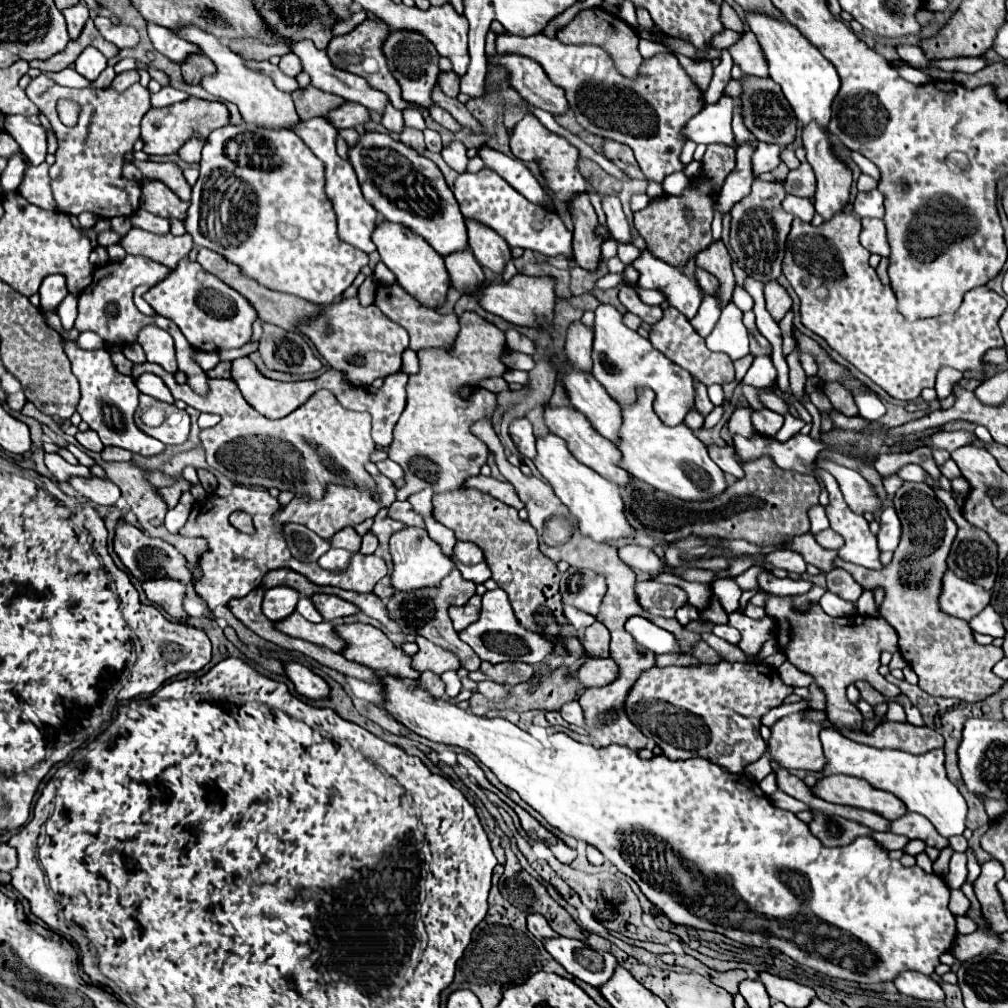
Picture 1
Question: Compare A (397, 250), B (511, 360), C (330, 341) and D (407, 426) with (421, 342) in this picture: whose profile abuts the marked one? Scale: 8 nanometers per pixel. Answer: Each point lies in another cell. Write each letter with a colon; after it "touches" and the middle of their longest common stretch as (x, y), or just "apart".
A: touches (414, 297)
B: apart
C: touches (394, 322)
D: touches (451, 343)

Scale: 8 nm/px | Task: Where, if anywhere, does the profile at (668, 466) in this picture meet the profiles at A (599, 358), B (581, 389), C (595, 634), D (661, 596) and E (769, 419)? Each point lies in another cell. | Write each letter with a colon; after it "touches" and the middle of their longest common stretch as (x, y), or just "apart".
A: touches (653, 407)
B: touches (621, 425)
C: apart
D: apart
E: apart

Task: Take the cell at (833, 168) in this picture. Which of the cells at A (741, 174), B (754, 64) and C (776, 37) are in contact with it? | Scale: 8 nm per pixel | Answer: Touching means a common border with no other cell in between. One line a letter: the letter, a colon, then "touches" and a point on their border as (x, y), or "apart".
A: apart
B: apart
C: touches (817, 124)

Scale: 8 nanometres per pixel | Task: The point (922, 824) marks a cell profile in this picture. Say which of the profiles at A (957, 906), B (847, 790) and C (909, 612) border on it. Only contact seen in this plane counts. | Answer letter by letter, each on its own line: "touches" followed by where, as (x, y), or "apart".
A: apart
B: touches (898, 817)
C: apart

